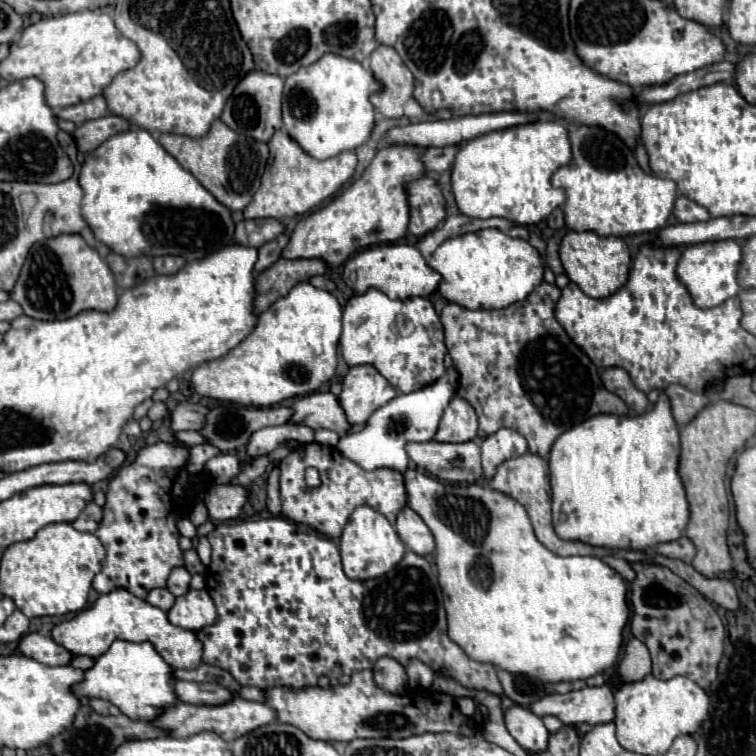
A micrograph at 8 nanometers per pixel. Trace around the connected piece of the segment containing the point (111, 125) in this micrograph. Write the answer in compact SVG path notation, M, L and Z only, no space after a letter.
M106 115L106 117L94 119L94 121L82 123L80 127L76 127L76 131L72 135L78 143L78 149L82 153L90 153L90 151L98 149L98 145L104 143L108 137L128 131L128 129L130 129L130 123L124 117Z

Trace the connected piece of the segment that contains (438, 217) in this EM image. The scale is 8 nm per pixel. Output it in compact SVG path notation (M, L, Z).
M428 175L406 185L408 203L410 203L410 225L408 231L416 237L424 237L434 231L440 221L444 221L444 197L438 187L438 181Z

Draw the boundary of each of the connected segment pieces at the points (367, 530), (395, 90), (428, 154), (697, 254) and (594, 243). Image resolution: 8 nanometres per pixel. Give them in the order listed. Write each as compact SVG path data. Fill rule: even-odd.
M358 507L342 533L340 539L340 555L342 555L342 565L344 565L344 573L350 579L374 579L374 577L382 577L384 573L388 573L402 557L404 557L404 543L400 541L396 529L386 521L386 517L370 507Z
M378 45L370 55L370 69L384 85L384 91L374 95L374 107L384 117L402 117L402 107L414 91L412 71L404 65L396 49L388 45Z
M448 145L448 147L430 147L424 151L422 161L430 173L442 173L446 171L456 157L458 145Z
M736 239L696 243L684 249L682 261L678 263L678 277L686 281L686 287L690 289L694 303L702 309L710 309L738 293L740 287L738 287L736 275L738 275L740 261L742 261L742 245Z
M568 231L560 243L560 259L570 281L574 281L588 297L594 299L602 299L618 291L626 283L630 269L628 245L620 237L614 235L600 237L594 231L584 231L584 233Z

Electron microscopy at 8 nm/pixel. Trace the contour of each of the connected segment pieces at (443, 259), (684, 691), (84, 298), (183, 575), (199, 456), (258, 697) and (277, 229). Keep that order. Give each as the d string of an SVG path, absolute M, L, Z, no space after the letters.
M482 229L446 239L428 265L442 273L438 293L466 309L502 309L524 301L544 281L544 257L524 239L514 239L498 229Z
M648 675L642 681L626 683L616 691L616 737L628 751L642 755L662 755L678 735L694 735L708 719L710 699L706 691L688 677L668 681Z
M62 233L36 243L22 267L18 283L10 291L10 297L22 305L24 315L42 321L70 319L86 309L112 311L118 299L110 267L98 251L88 247L76 233Z
M178 567L178 569L172 569L166 587L174 597L180 597L190 589L190 579L192 579L192 575L184 567Z
M196 445L196 447L192 447L190 449L190 465L188 465L188 471L192 473L192 475L198 475L202 469L204 469L204 463L208 461L208 459L212 459L212 457L216 457L220 453L220 449L218 447L214 447L214 445Z
M242 687L240 689L240 697L242 699L250 699L250 701L264 701L266 699L266 691L260 687Z
M252 219L236 225L236 243L246 247L258 247L276 239L286 225L278 219Z

